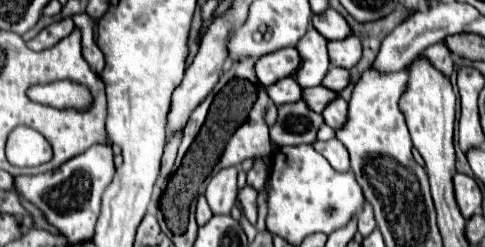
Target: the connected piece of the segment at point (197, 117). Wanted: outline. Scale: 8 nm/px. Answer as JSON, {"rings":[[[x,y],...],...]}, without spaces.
{"rings":[[[197,108],[193,111],[193,114],[191,114],[191,118],[188,122],[189,124],[187,124],[184,128],[183,138],[178,148],[173,172],[175,172],[179,168],[184,155],[189,150],[191,144],[201,130],[201,127],[203,126],[203,123],[207,118],[207,114],[208,112],[197,112]]]}

